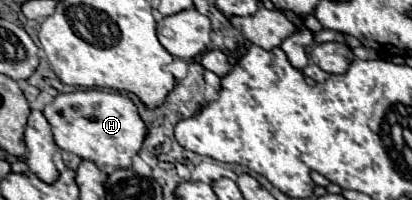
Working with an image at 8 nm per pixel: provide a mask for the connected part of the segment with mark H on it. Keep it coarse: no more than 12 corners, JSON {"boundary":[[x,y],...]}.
{"boundary":[[121,92],[59,94],[43,114],[61,150],[131,166],[145,138]]}

